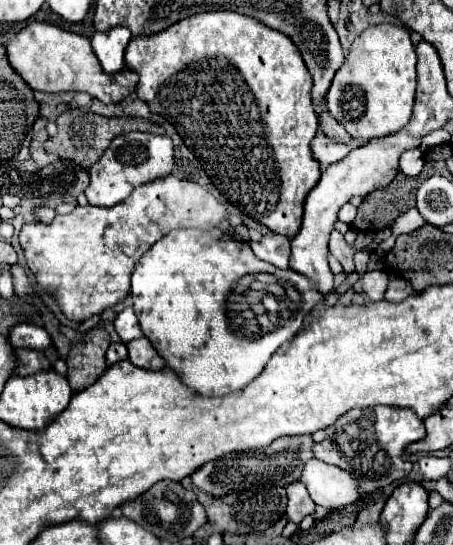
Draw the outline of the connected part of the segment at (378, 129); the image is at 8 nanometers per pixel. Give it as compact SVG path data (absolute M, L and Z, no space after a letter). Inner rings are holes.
M381 23L375 27L365 29L351 45L351 51L341 65L341 69L335 73L335 79L327 91L327 109L329 113L345 127L345 131L353 139L375 139L375 137L387 137L391 133L397 133L401 127L405 127L411 119L413 103L415 103L415 47L409 39L409 29L397 27L391 23Z

